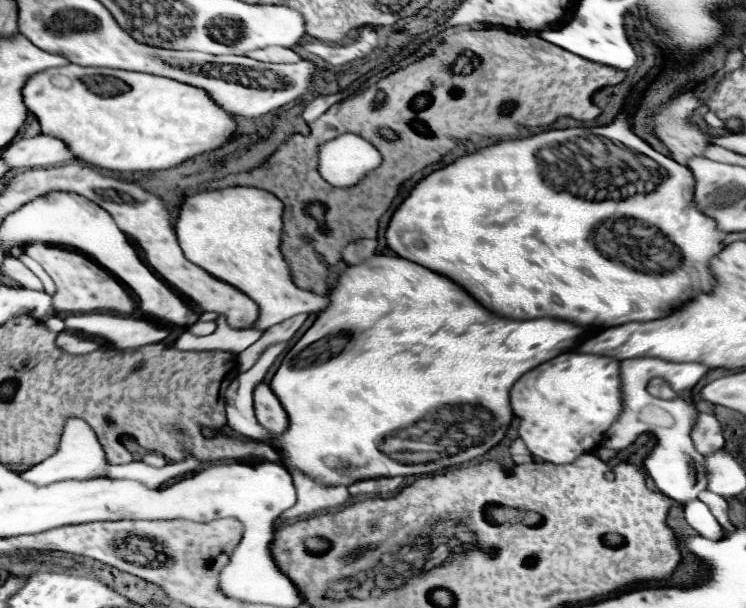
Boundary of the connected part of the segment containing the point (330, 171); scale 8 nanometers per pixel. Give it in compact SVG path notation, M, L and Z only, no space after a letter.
M348 133L320 147L320 175L334 187L352 187L380 165L380 153L366 139Z

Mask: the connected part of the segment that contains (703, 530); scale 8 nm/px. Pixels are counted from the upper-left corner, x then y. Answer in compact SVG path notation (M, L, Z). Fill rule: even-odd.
M694 499L694 501L688 501L684 505L684 513L686 513L686 521L706 539L722 539L722 527L720 523L716 521L714 515L710 515L710 507L706 503L702 503L700 499Z

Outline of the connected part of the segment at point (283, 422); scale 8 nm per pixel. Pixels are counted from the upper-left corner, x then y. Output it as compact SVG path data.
M264 381L258 383L254 389L254 407L256 407L258 423L268 431L282 433L288 427L288 417L284 413L284 407L280 405L278 397Z

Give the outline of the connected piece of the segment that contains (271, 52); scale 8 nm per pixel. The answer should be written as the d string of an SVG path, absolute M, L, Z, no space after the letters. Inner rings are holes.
M266 47L266 49L256 51L256 55L252 55L252 57L260 59L260 61L268 61L268 63L296 63L296 61L300 61L300 55L296 55L288 47Z

